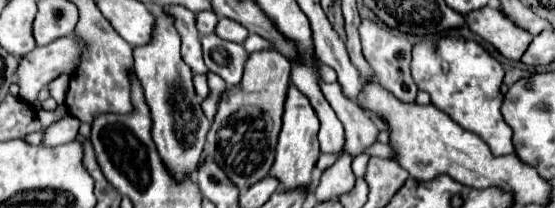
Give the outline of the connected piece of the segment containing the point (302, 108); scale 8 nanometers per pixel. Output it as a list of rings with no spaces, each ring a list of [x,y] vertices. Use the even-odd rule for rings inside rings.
[[[291,84],[287,90],[287,100],[285,100],[283,130],[279,134],[279,140],[277,140],[273,168],[269,172],[277,180],[281,180],[281,186],[285,190],[311,186],[311,170],[313,170],[317,156],[319,156],[317,132],[319,132],[319,120],[317,120],[317,114],[313,112],[313,106],[309,104],[309,100],[305,100],[305,94],[297,92],[297,88],[293,88],[293,84]]]

